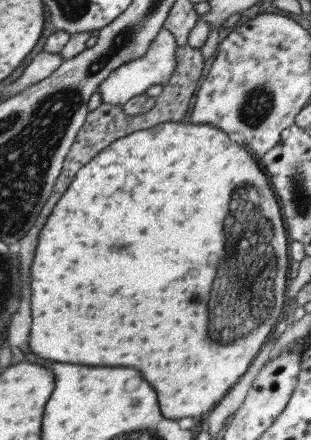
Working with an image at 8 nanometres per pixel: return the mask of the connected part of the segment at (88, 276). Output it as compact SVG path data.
M167 122L115 140L75 175L71 187L59 199L45 227L39 233L35 261L31 265L33 325L29 335L29 347L35 355L43 359L59 361L59 363L135 367L157 391L163 417L167 419L193 417L199 420L201 415L213 410L238 383L239 378L242 378L257 353L271 338L275 326L285 311L290 264L287 260L288 232L284 222L280 202L259 160L245 146L231 139L218 127L213 127L209 123L185 125L180 122Z

